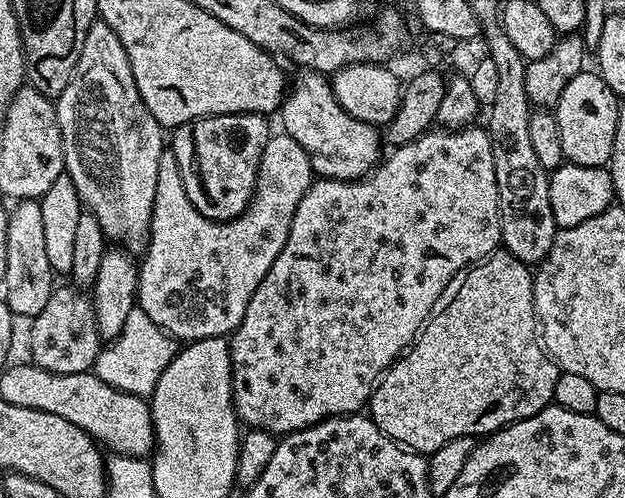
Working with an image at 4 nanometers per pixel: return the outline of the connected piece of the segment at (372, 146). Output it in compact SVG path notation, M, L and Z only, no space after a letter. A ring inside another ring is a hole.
M304 68L296 71L298 74L291 78L291 85L288 87L285 100L279 107L281 114L280 129L287 136L291 136L302 145L303 150L313 164L314 175L323 178L338 178L344 182L355 182L370 174L377 169L382 161L381 142L383 146L383 134L380 129L363 120L355 120L343 110L333 95L333 87L330 79L326 75L319 73L318 70L307 70Z

